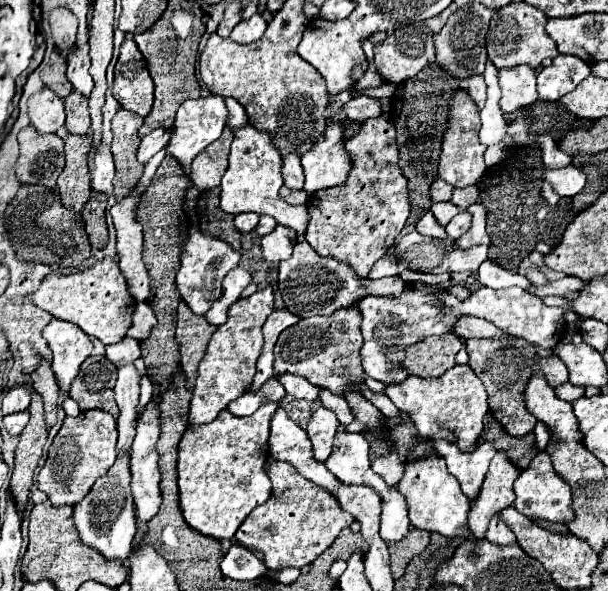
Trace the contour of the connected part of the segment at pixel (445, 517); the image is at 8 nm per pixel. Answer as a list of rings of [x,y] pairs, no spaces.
[[[438,453],[416,463],[408,463],[404,477],[398,483],[398,491],[404,495],[408,503],[408,517],[412,527],[436,531],[446,539],[474,539],[474,535],[468,529],[470,499],[460,491],[458,479],[450,477],[446,461]]]

